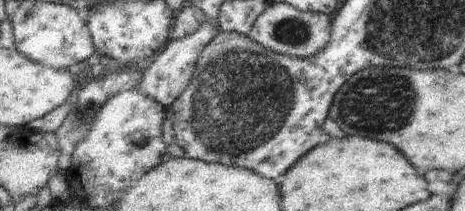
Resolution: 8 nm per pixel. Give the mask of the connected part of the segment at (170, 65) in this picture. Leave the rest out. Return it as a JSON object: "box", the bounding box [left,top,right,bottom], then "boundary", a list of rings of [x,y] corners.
{"box":[137,19,219,107],"boundary":[[[205,19],[194,34],[179,40],[173,39],[159,54],[156,53],[154,62],[144,71],[142,81],[137,88],[144,95],[152,97],[154,101],[159,101],[164,107],[172,106],[174,101],[186,91],[186,86],[194,75],[195,63],[200,59],[204,48],[217,36],[219,30],[219,25],[212,25]]]}

